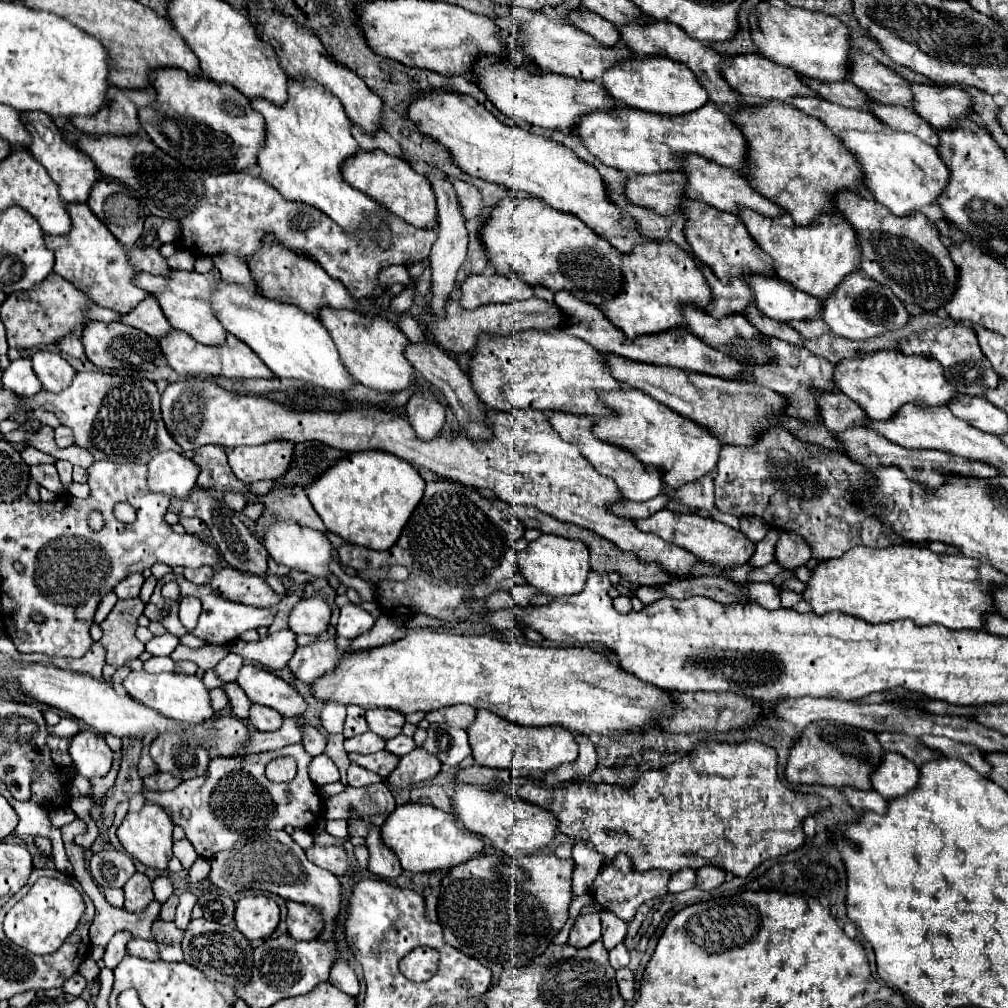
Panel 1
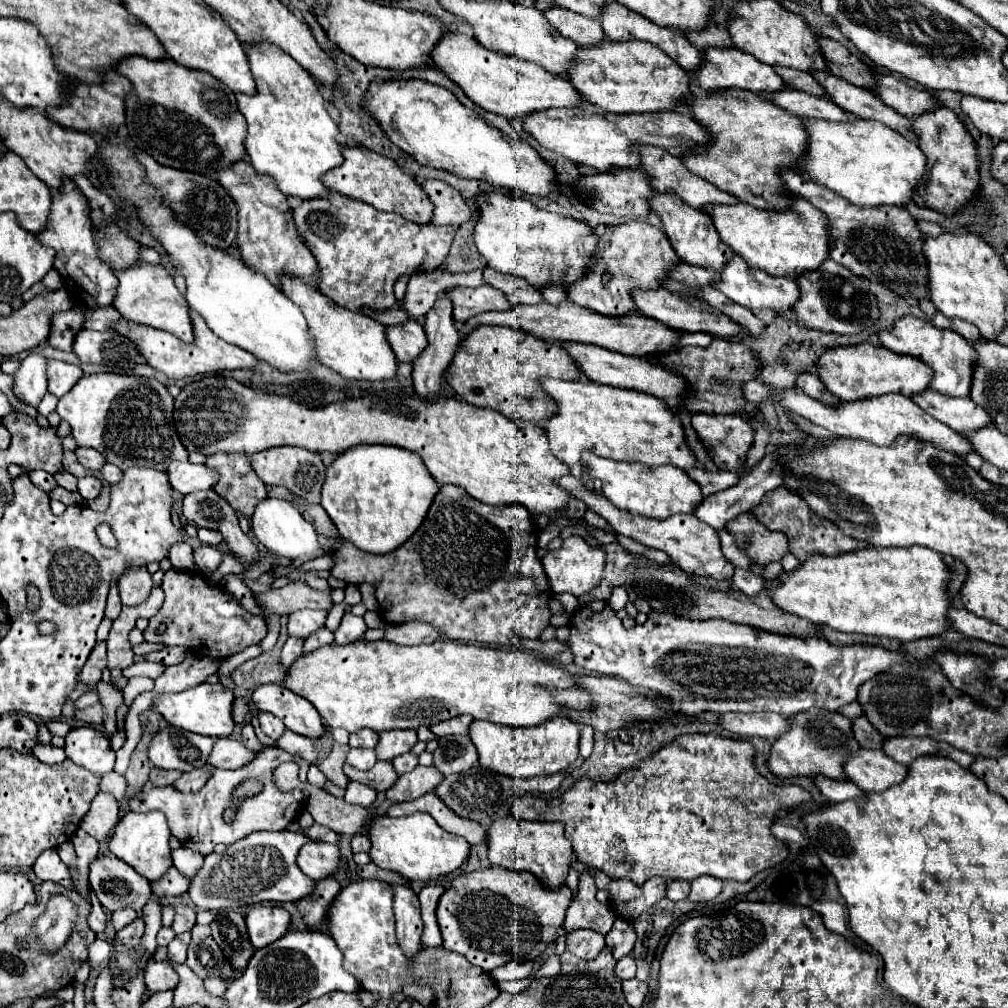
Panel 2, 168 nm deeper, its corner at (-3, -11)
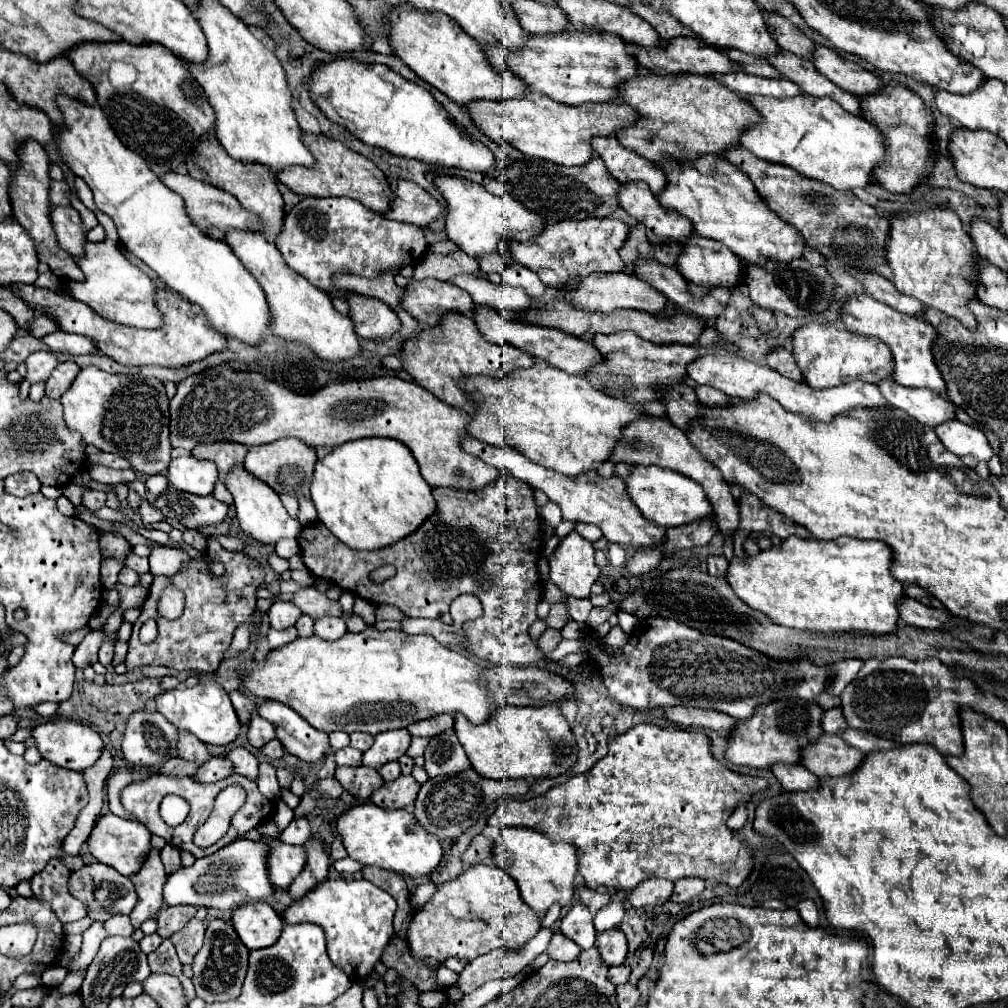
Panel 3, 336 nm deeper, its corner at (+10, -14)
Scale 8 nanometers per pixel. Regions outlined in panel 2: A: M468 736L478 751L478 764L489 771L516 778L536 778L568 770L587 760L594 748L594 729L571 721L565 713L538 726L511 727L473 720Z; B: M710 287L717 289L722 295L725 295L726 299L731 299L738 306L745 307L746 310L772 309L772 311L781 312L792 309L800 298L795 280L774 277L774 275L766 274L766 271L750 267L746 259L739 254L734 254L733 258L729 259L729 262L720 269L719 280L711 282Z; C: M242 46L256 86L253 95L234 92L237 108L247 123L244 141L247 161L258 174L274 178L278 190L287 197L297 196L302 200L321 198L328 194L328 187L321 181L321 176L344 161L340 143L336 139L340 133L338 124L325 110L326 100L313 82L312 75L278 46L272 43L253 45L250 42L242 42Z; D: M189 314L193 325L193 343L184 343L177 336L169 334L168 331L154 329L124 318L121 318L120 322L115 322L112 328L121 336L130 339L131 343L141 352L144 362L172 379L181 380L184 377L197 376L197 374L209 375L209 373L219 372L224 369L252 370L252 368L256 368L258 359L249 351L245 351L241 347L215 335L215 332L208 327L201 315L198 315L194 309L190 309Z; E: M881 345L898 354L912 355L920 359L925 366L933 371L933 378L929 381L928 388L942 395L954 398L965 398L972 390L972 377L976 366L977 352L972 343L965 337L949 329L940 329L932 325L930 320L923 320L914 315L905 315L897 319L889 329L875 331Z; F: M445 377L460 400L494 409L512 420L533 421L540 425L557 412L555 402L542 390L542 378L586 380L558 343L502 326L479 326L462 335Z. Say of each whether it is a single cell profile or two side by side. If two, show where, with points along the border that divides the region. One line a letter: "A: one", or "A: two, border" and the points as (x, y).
A: two, border (582, 724), (579, 728), (579, 741), (577, 743), (579, 746), (579, 760)
B: one
C: one
D: one
E: one
F: one

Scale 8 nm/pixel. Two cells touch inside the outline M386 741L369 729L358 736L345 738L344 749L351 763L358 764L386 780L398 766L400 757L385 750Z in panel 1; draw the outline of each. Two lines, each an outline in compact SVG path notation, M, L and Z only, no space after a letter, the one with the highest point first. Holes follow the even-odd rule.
M369 729L358 736L345 738L344 749L347 753L373 754L385 749L386 741Z
M384 749L380 750L380 752L373 752L373 754L349 753L349 760L351 763L370 770L370 772L379 774L383 780L386 780L398 766L400 757Z

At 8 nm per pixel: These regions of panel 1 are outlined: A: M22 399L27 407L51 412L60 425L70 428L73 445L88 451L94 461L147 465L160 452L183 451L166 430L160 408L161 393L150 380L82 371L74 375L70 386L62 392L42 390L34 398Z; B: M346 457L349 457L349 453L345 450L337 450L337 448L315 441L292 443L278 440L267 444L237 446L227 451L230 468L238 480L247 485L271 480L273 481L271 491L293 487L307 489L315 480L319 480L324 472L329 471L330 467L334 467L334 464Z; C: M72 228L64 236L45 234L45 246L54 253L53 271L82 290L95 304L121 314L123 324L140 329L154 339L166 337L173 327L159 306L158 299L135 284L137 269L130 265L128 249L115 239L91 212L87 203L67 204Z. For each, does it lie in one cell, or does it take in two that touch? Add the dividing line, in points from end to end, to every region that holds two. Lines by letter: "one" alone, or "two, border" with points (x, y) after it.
A: one
B: two, border (295, 443), (288, 466), (273, 481)
C: two, border (151, 295), (140, 301), (129, 312), (121, 315)

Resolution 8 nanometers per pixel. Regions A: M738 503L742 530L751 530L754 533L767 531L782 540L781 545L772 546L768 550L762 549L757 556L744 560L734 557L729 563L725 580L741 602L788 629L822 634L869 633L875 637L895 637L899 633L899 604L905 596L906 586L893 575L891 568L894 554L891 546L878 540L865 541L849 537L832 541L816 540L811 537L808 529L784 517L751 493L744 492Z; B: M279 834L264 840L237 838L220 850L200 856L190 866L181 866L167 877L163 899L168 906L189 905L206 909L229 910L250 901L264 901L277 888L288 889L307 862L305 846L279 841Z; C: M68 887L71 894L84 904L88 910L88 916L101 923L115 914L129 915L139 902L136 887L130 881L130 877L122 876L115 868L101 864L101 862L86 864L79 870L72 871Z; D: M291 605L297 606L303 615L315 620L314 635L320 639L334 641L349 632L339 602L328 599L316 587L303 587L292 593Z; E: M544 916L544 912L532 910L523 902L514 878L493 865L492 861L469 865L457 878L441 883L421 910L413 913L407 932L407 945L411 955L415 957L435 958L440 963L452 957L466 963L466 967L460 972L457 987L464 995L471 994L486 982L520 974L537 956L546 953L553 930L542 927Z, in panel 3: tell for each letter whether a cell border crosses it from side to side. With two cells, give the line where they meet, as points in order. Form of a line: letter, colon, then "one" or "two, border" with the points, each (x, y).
A: two, border (811, 538), (791, 535), (782, 541)
B: two, border (278, 841), (275, 840), (270, 845), (267, 855), (271, 882), (277, 887)
C: one
D: two, border (342, 616), (324, 615), (315, 620)
E: two, border (542, 927), (518, 951), (508, 952), (498, 948), (478, 955), (466, 963)

